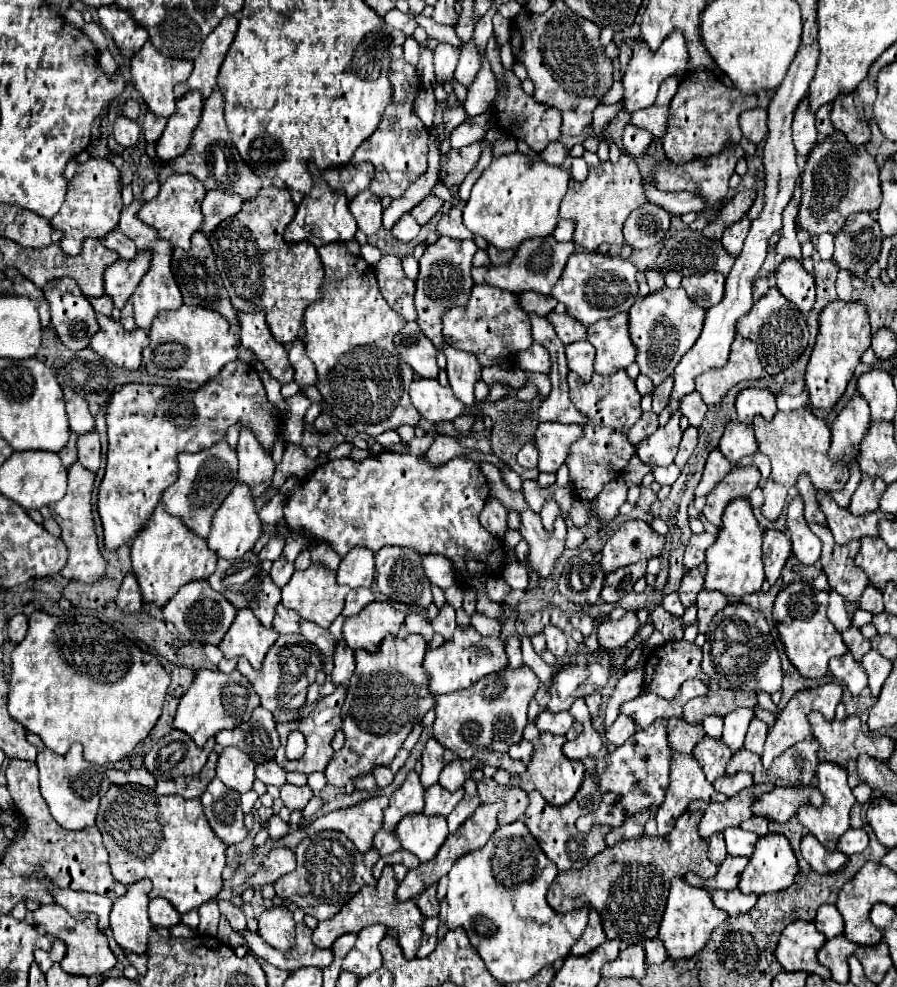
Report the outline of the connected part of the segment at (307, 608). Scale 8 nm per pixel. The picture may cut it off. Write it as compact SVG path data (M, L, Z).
M311 563L307 569L303 571L295 571L293 577L289 579L289 583L285 585L285 589L281 589L281 603L289 609L295 609L303 619L313 621L317 625L321 625L323 629L331 627L333 619L341 613L343 603L347 593L351 591L347 585L337 585L335 581L335 571L331 571L325 565L319 563Z

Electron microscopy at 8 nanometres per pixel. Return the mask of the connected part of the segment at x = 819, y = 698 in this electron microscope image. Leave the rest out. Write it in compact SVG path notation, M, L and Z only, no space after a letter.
M825 683L825 685L813 687L813 689L803 689L803 691L795 693L791 697L791 701L787 703L787 707L775 719L775 725L769 729L769 735L767 735L767 741L765 741L765 751L761 755L761 761L763 761L765 769L769 769L773 759L779 757L783 751L787 751L789 747L793 747L799 741L805 741L805 739L811 737L811 727L809 727L809 721L807 721L807 713L809 711L813 711L813 709L821 711L823 717L827 721L831 721L833 715L835 715L835 707L841 701L841 693L843 693L843 689L841 689L839 683Z

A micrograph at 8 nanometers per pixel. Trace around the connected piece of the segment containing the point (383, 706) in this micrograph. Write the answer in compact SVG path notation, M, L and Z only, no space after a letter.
M389 635L377 651L355 651L357 667L349 681L343 705L345 745L335 751L325 769L329 785L345 787L347 781L357 779L357 775L369 773L377 765L389 765L405 737L423 715L433 709L435 701L429 693L429 679L425 677L425 669L421 669L425 651L427 641L421 635L409 635L405 639Z

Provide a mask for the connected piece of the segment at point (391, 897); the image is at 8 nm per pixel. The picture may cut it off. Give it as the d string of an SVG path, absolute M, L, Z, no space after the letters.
M391 865L383 867L383 873L377 881L375 887L365 887L361 889L361 893L357 893L357 897L353 897L345 909L341 909L341 913L337 913L337 917L331 917L329 921L321 921L315 931L313 931L313 943L321 949L329 949L333 945L333 941L337 937L341 937L343 933L359 933L363 927L373 925L373 923L383 923L389 929L393 929L397 933L397 941L401 943L403 955L407 959L413 959L419 945L421 945L421 937L423 937L423 913L417 909L415 901L397 901L395 897L395 889L397 889L397 879L393 875Z

